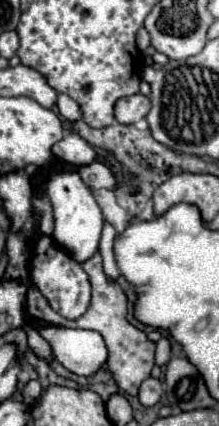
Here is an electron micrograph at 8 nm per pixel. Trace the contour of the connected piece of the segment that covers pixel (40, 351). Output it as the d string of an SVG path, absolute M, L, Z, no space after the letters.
M25 326L23 330L27 332L27 338L29 338L29 346L31 346L31 350L33 350L39 358L43 358L45 362L51 362L51 360L53 360L51 346L39 336L39 332L37 332L33 326Z

